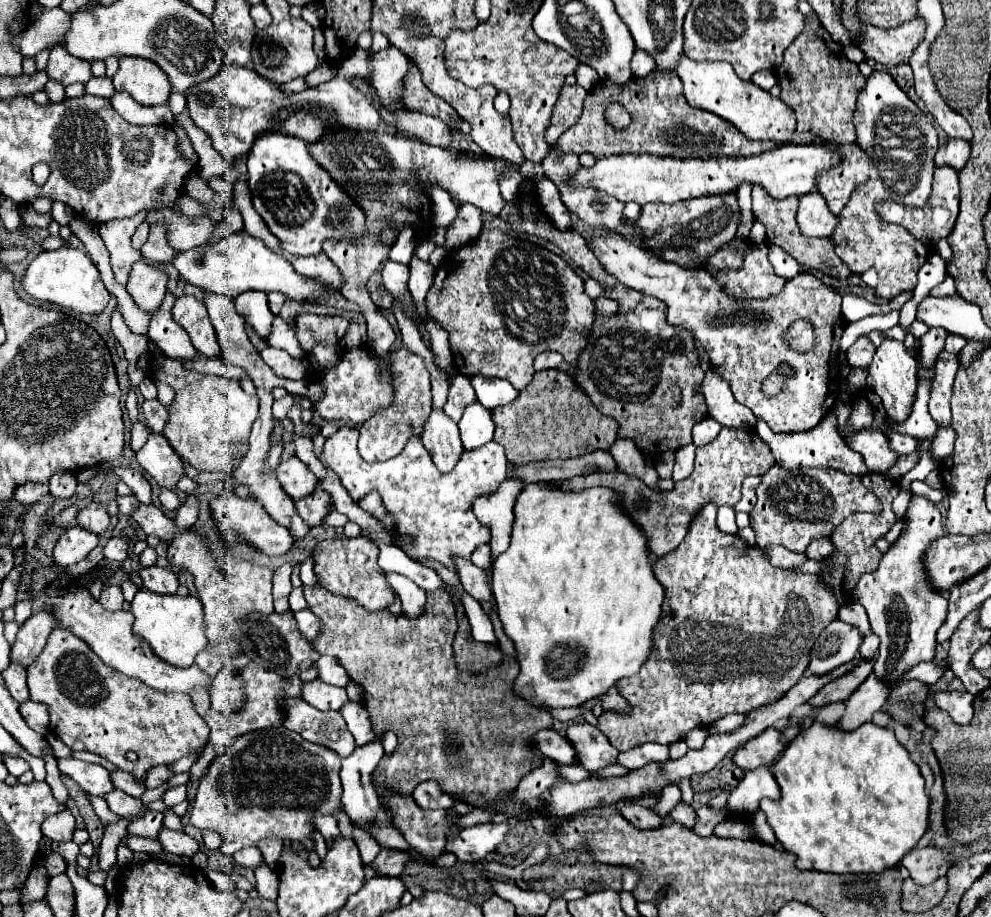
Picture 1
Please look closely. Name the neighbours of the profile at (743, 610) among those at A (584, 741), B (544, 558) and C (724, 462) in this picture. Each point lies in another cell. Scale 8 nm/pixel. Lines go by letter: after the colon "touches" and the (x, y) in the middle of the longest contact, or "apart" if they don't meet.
A: touches (607, 738)
B: touches (655, 627)
C: touches (688, 528)

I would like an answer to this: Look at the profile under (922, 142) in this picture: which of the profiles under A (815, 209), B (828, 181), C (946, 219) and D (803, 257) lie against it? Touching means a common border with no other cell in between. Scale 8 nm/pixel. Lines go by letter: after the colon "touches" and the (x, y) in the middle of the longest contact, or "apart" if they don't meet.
A: touches (836, 226)
B: touches (863, 181)
C: touches (907, 205)
D: touches (839, 256)

